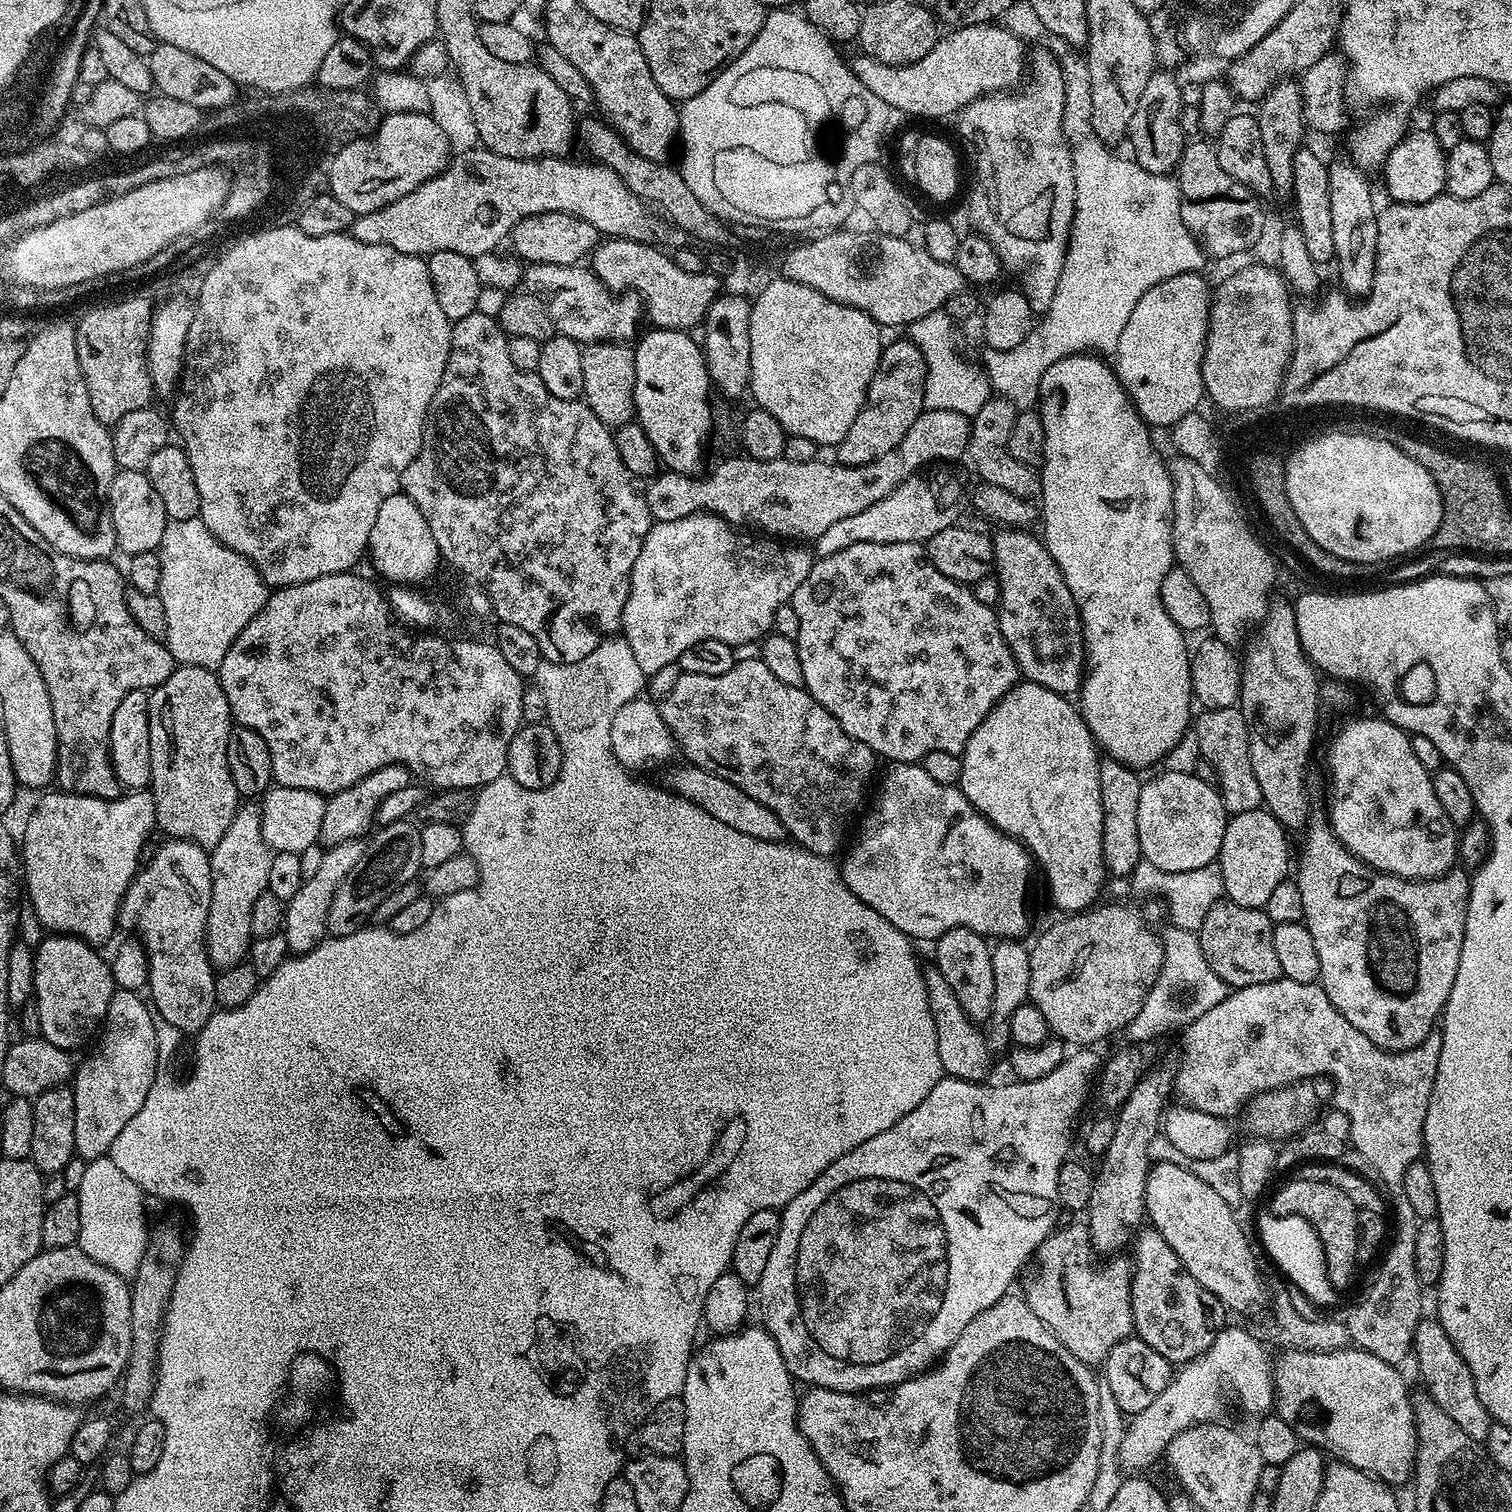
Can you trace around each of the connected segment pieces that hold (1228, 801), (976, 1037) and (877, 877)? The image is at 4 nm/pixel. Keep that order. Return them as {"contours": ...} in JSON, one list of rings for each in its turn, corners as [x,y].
{"contours":[[[[1233,706],[1226,709],[1204,710],[1195,717],[1194,731],[1197,736],[1198,746],[1203,763],[1212,767],[1214,783],[1220,789],[1220,797],[1224,809],[1232,816],[1246,814],[1246,810],[1254,810],[1263,805],[1262,790],[1258,787],[1258,778],[1254,775],[1254,766],[1250,766],[1250,738],[1248,737],[1248,720],[1244,717],[1239,707]]],[[[935,966],[924,968],[924,985],[926,998],[930,1002],[930,1014],[934,1018],[934,1034],[938,1038],[938,1062],[942,1062],[945,1073],[954,1080],[971,1080],[980,1082],[985,1079],[988,1067],[992,1064],[994,1053],[988,1046],[988,1037],[978,1029],[977,1021],[971,1020],[962,1010],[958,997],[946,978]]],[[[893,763],[889,768],[880,784],[876,809],[865,818],[856,845],[842,863],[848,889],[916,942],[934,942],[955,928],[969,928],[985,938],[1023,937],[1028,928],[1028,879],[1032,868],[1034,872],[1028,849],[974,810],[959,787],[934,782],[919,763]]]]}

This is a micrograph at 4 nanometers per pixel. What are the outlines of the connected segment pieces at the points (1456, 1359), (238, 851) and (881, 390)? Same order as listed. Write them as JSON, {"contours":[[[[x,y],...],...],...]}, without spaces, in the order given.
{"contours":[[[[1435,1318],[1421,1319],[1416,1327],[1416,1333],[1412,1339],[1412,1350],[1416,1368],[1424,1379],[1423,1387],[1446,1410],[1446,1415],[1470,1438],[1477,1442],[1483,1442],[1494,1421],[1489,1416],[1486,1406],[1482,1406],[1482,1398],[1478,1398],[1478,1390],[1474,1390],[1474,1378],[1458,1350],[1454,1350],[1454,1342],[1446,1338],[1446,1330],[1442,1330],[1440,1321]]],[[[245,803],[237,811],[234,822],[230,822],[230,830],[222,834],[222,842],[218,842],[218,846],[210,852],[212,893],[210,914],[206,918],[204,949],[208,952],[208,961],[212,963],[213,969],[229,968],[247,957],[254,939],[250,930],[250,910],[254,910],[258,894],[268,890],[272,854],[272,849],[262,836],[262,822],[257,805]]],[[[907,338],[881,349],[879,365],[867,388],[867,398],[858,418],[854,418],[846,438],[835,445],[835,459],[846,467],[860,467],[874,462],[882,454],[899,446],[914,420],[924,411],[925,360],[921,351]]]]}

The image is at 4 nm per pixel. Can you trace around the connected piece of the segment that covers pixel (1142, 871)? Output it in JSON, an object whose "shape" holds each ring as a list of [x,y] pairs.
{"shape":[[[1141,859],[1130,877],[1132,888],[1140,896],[1160,896],[1162,903],[1168,907],[1171,927],[1181,928],[1199,933],[1206,914],[1210,914],[1210,906],[1225,899],[1222,870],[1219,863],[1213,862],[1206,866],[1198,866],[1198,870],[1178,870],[1167,872],[1158,870],[1150,861]]]}

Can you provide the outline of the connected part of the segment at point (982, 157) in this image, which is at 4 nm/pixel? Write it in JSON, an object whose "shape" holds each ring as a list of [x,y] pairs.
{"shape":[[[1039,50],[1031,53],[1030,76],[1032,72],[1032,85],[1025,92],[1013,91],[1011,94],[989,94],[980,96],[974,102],[960,109],[958,119],[955,121],[960,136],[972,147],[972,160],[976,163],[976,173],[972,176],[972,189],[968,192],[968,220],[973,224],[975,231],[984,236],[994,246],[1001,265],[1020,275],[1019,287],[1024,296],[1032,303],[1033,309],[1047,310],[1054,294],[1058,290],[1058,282],[1064,265],[1064,255],[1068,252],[1068,235],[1072,233],[1072,220],[1076,217],[1076,187],[1074,186],[1074,166],[1072,165],[1072,149],[1068,147],[1068,139],[1064,137],[1062,130],[1062,110],[1064,109],[1064,69],[1053,52]]]}

